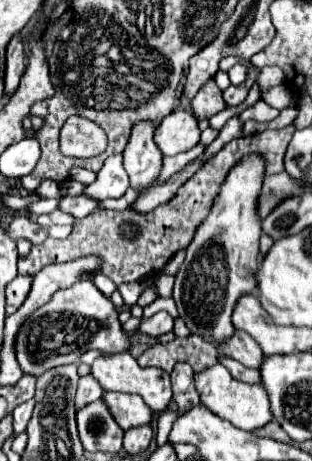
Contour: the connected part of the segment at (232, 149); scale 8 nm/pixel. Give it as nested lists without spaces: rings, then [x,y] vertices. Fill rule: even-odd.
[[[287,126],[281,130],[265,130],[261,134],[255,136],[247,136],[247,138],[237,138],[231,140],[229,144],[225,144],[217,156],[213,156],[211,160],[207,160],[179,190],[177,194],[157,206],[151,212],[135,212],[133,208],[127,208],[123,212],[115,212],[115,210],[97,210],[93,214],[89,214],[83,220],[77,220],[73,226],[73,232],[65,238],[65,240],[57,240],[57,238],[47,238],[43,244],[33,246],[31,252],[27,254],[25,260],[19,260],[19,274],[23,276],[35,276],[39,274],[45,266],[49,264],[59,264],[59,262],[71,262],[83,256],[99,256],[101,258],[101,266],[97,268],[95,274],[105,274],[107,278],[111,278],[115,284],[129,284],[129,282],[137,282],[141,278],[153,278],[157,274],[161,274],[161,270],[165,268],[167,260],[181,248],[187,248],[187,244],[191,242],[191,236],[195,234],[195,228],[203,222],[203,216],[207,216],[211,202],[217,196],[219,184],[223,182],[223,176],[227,176],[231,164],[239,162],[239,158],[243,154],[249,152],[263,152],[267,158],[267,174],[277,174],[283,172],[283,156],[287,150],[287,144],[293,136],[295,128]],[[123,220],[127,222],[135,222],[141,226],[141,234],[137,236],[137,240],[125,240],[119,236],[119,226],[123,224]]]

